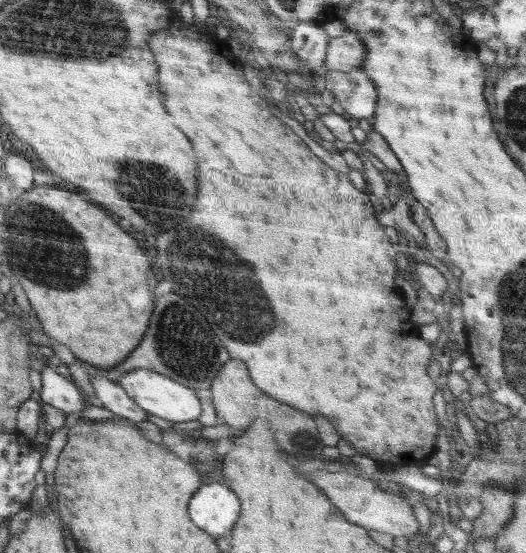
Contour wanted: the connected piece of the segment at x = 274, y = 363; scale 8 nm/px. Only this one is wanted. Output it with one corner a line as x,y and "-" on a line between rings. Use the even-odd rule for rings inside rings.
171,25
157,32
149,40
149,48
159,64
159,92
165,94
163,106
167,112
177,118
177,128
187,134
191,140
195,158
197,158
197,182
199,182
199,196
195,198
195,208
191,210
191,216
179,224
179,228
171,228
171,232
163,232
155,238
155,248
161,252
161,268
173,286
173,290
183,296
193,308
197,308
203,316
207,312
207,322
213,328
213,334
221,340
221,344
229,350
231,358
241,358
251,374
253,384
261,388
265,394
291,404
299,410
323,414
329,418
329,422
339,430
339,436
347,442
351,442
357,452
364,454
370,460
382,465
382,467
396,468
409,465
419,466
424,464
431,456
437,440
437,420
435,420
435,408
433,408
433,396
435,396
435,384
427,376
427,362
431,358
432,348
422,338
419,338
420,330
411,321
411,314
407,310
403,291
399,292
395,286
395,270
403,263
397,246
389,244
389,238
385,236
385,230
377,224
375,211
369,201
369,192
361,191
347,180
345,174
339,174
331,170
327,164
323,164
317,156
309,152
309,148
301,142
299,136
291,132
291,128
283,128
283,122
277,120
271,112
267,102
260,98
257,93
251,91
251,86
241,70
241,62
232,55
225,41
217,36
208,37
202,35
194,25
-
279,296
317,296
317,298
279,298

